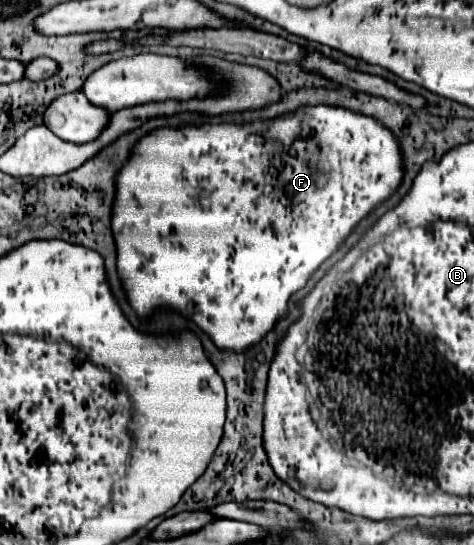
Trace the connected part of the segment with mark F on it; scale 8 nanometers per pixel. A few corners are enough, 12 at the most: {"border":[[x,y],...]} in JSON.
{"border":[[369,116],[159,128],[129,304],[243,352],[397,188]]}

